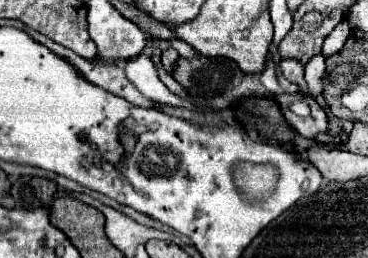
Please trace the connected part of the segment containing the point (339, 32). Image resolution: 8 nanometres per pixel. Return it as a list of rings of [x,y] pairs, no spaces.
[[[342,21],[342,25],[338,25],[338,27],[336,27],[328,37],[326,37],[324,47],[322,47],[324,57],[330,57],[330,55],[338,53],[338,51],[344,47],[348,35],[350,35],[350,27],[346,25],[346,21]]]

